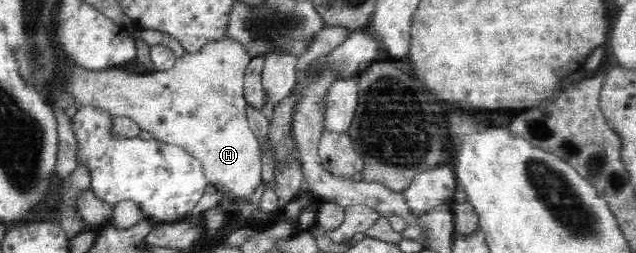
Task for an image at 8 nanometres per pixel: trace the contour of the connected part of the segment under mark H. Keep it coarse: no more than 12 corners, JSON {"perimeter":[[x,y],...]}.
{"perimeter":[[225,37],[133,74],[71,65],[65,91],[202,163],[235,196],[262,181]]}

